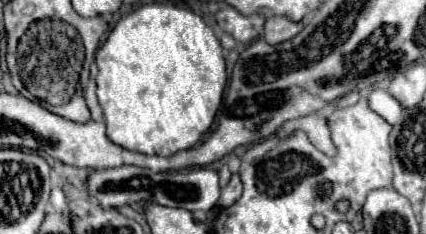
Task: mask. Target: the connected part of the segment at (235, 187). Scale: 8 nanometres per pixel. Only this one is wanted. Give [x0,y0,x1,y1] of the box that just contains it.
[220,174,242,208]

